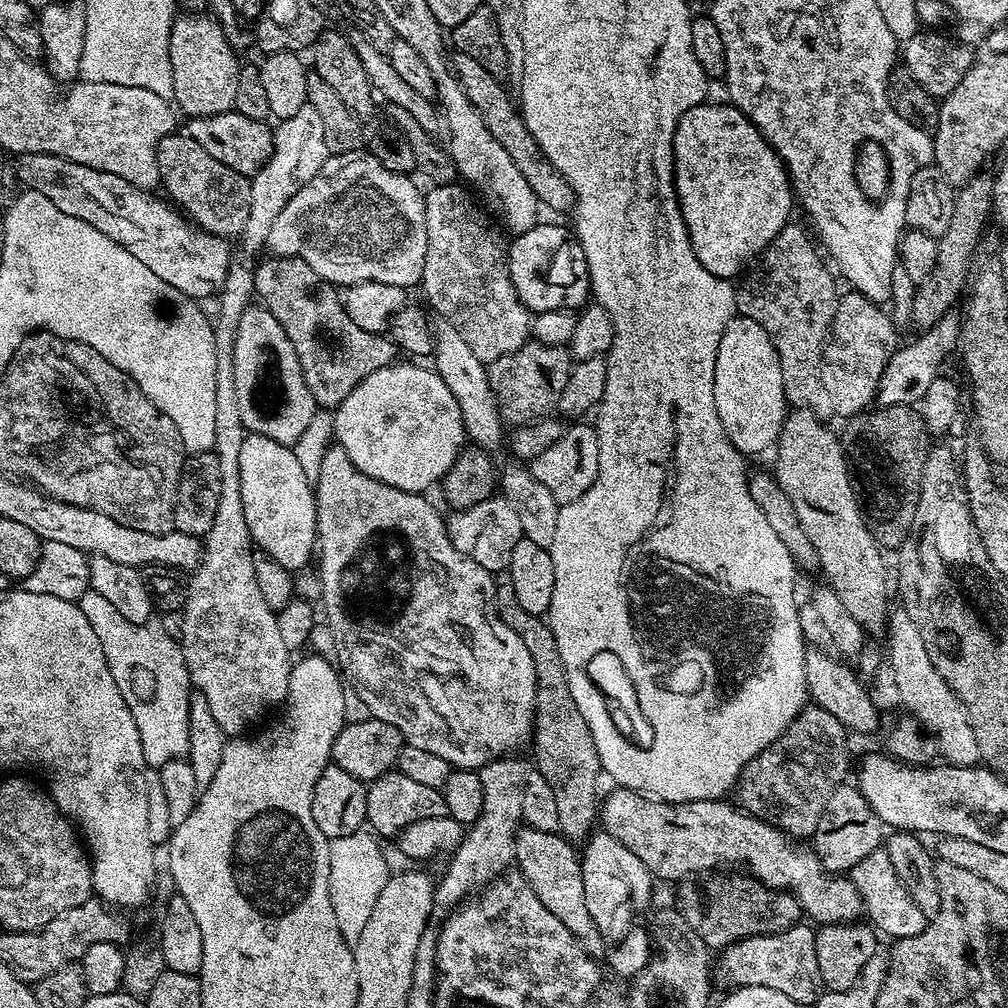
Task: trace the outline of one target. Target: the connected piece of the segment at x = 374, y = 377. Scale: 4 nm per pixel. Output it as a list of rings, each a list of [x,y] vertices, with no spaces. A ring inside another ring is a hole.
[[[397,362],[395,364],[387,364],[378,370],[374,370],[370,374],[366,374],[366,378],[362,378],[362,382],[358,382],[358,386],[354,386],[354,390],[350,390],[350,394],[346,394],[346,398],[335,408],[335,416],[333,418],[334,440],[339,448],[346,450],[346,454],[350,458],[350,462],[354,462],[354,466],[358,470],[362,470],[362,474],[366,474],[370,478],[378,478],[378,482],[386,482],[390,486],[394,486],[400,490],[407,492],[427,493],[431,484],[439,485],[443,481],[444,475],[454,466],[456,459],[460,457],[460,453],[466,444],[466,433],[464,431],[464,422],[458,402],[454,400],[454,394],[450,394],[450,386],[446,386],[446,382],[442,382],[442,378],[431,367],[423,368],[423,363],[408,362],[412,364],[403,364]]]

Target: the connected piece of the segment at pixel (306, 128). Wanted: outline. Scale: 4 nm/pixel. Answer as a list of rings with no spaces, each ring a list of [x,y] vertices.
[[[304,104],[298,114],[290,114],[290,118],[279,121],[272,134],[272,153],[270,158],[260,167],[260,171],[251,177],[250,183],[250,218],[246,218],[243,232],[238,237],[238,243],[244,248],[236,248],[232,261],[228,263],[228,273],[224,284],[218,293],[220,309],[214,315],[212,333],[214,334],[214,446],[212,451],[218,458],[218,467],[222,469],[222,491],[218,498],[218,511],[214,514],[214,526],[202,538],[202,559],[196,565],[187,581],[188,597],[182,609],[180,632],[178,639],[180,649],[186,658],[188,679],[191,687],[206,696],[206,703],[214,714],[218,726],[222,726],[225,737],[236,738],[247,733],[251,724],[256,724],[271,708],[279,709],[287,701],[290,674],[294,656],[288,651],[285,640],[281,637],[277,613],[262,598],[262,590],[258,590],[258,578],[254,574],[252,554],[254,545],[252,535],[246,526],[246,510],[242,510],[242,482],[238,470],[238,457],[242,454],[242,442],[246,430],[242,426],[242,413],[238,411],[238,394],[234,390],[234,338],[238,332],[238,318],[254,300],[254,259],[252,252],[265,247],[268,234],[274,224],[274,218],[282,212],[282,206],[318,174],[318,170],[330,153],[326,146],[326,138],[322,134],[322,117],[314,106]]]

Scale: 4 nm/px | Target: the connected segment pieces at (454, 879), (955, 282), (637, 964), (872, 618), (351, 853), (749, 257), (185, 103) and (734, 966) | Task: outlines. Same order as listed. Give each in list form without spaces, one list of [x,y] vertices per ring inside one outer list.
[[[509,754],[500,757],[499,760],[492,760],[479,769],[480,781],[482,782],[482,814],[478,814],[476,821],[463,833],[463,840],[457,846],[456,851],[451,853],[449,860],[452,861],[449,862],[444,877],[435,881],[432,894],[433,917],[447,916],[449,911],[461,903],[469,893],[479,889],[485,882],[501,875],[513,863],[514,842],[517,832],[522,827],[522,786],[526,786],[526,774],[530,770],[529,761],[527,764],[524,760],[516,759],[520,758]]]
[[[981,174],[956,192],[954,214],[950,214],[950,226],[946,226],[946,230],[938,238],[938,259],[934,271],[930,278],[926,278],[926,282],[916,285],[911,325],[913,329],[927,330],[934,327],[945,314],[957,307],[956,303],[961,303],[966,285],[974,272],[972,259],[980,248],[980,239],[988,228],[988,220],[990,224],[993,219],[992,182],[991,175]]]
[[[596,830],[583,841],[579,853],[582,870],[582,886],[586,890],[586,906],[598,934],[602,934],[604,956],[608,964],[620,976],[635,977],[654,955],[654,944],[649,929],[640,921],[640,904],[652,896],[654,877],[652,871],[642,866],[631,850],[626,850],[618,838],[606,831]]]
[[[793,407],[787,413],[784,425],[781,428],[778,447],[775,449],[776,468],[774,475],[786,498],[794,506],[794,514],[806,530],[806,538],[816,551],[816,558],[820,570],[824,570],[828,578],[827,583],[836,591],[838,598],[842,598],[842,606],[846,606],[846,614],[850,614],[862,625],[865,633],[883,637],[888,626],[888,576],[890,580],[890,568],[884,565],[885,553],[882,551],[876,539],[870,534],[870,530],[864,521],[861,501],[848,475],[848,463],[844,457],[844,448],[840,445],[839,435],[831,432],[817,413],[810,408]]]
[[[368,830],[346,834],[346,838],[330,843],[330,902],[334,906],[334,918],[338,918],[338,930],[342,930],[342,938],[350,945],[358,942],[390,875],[388,860],[379,843]]]
[[[705,102],[682,114],[674,130],[672,169],[676,175],[676,197],[680,203],[680,213],[698,262],[702,262],[710,274],[736,278],[759,257],[765,246],[778,234],[778,230],[790,222],[791,216],[788,215],[792,212],[792,204],[794,208],[794,189],[784,161],[768,139],[752,125],[747,114],[731,103],[723,103]]]
[[[180,14],[173,19],[172,29],[170,30],[170,42],[168,43],[168,57],[170,58],[170,74],[172,75],[172,100],[175,107],[181,113],[185,112],[185,117],[191,118],[194,116],[213,116],[214,114],[222,114],[223,112],[233,111],[235,106],[235,95],[237,93],[238,76],[241,68],[241,61],[236,61],[234,53],[234,45],[228,41],[226,34],[222,30],[222,26],[211,15],[203,14],[204,16],[196,16],[200,14]]]
[[[801,922],[792,928],[781,932],[773,932],[767,936],[747,936],[734,942],[729,948],[723,949],[715,961],[714,968],[718,973],[718,980],[724,984],[732,984],[733,989],[749,988],[750,986],[766,986],[770,990],[778,990],[778,994],[786,994],[797,1006],[812,1006],[825,991],[822,975],[818,970],[817,951],[815,950],[816,933],[808,929],[807,923]]]

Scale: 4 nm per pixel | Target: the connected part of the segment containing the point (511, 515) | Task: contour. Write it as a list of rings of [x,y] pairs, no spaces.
[[[502,494],[488,496],[482,502],[468,508],[455,509],[447,517],[448,537],[457,550],[466,558],[478,562],[487,572],[493,574],[507,573],[510,557],[514,555],[514,546],[524,539],[522,521],[519,520],[514,506]]]

